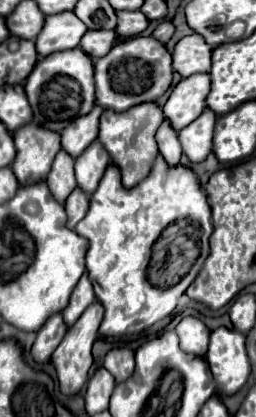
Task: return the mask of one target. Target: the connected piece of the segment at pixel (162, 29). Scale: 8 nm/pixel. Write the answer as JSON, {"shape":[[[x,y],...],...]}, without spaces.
{"shape":[[[162,20],[156,28],[154,28],[154,32],[152,32],[152,36],[158,40],[158,42],[168,42],[168,38],[174,34],[174,24],[172,22],[168,22],[168,20]]]}

